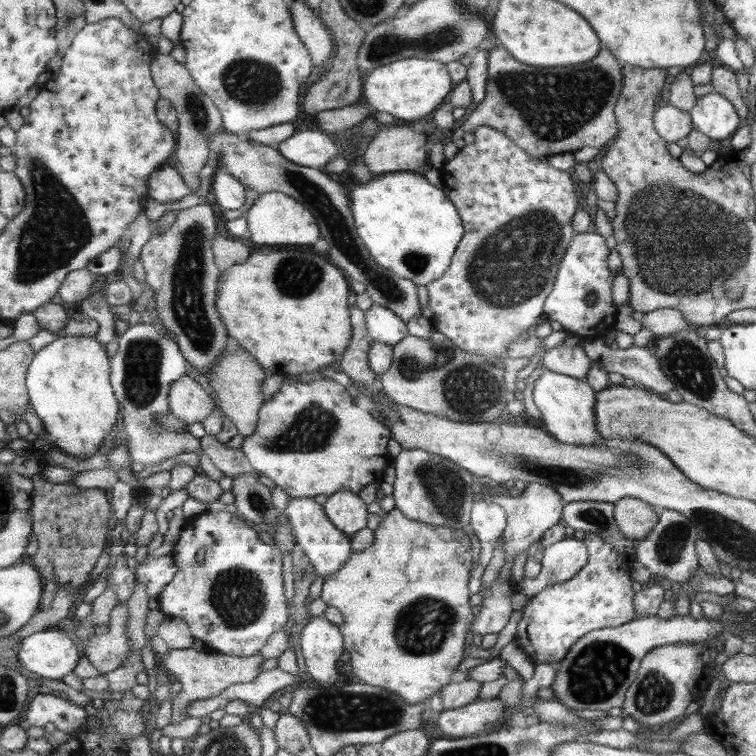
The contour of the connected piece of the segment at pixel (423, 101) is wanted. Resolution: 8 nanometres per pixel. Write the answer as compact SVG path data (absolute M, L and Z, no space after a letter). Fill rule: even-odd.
M402 58L384 66L374 67L363 75L363 97L373 111L388 112L404 121L428 118L442 104L453 84L447 65L425 58Z

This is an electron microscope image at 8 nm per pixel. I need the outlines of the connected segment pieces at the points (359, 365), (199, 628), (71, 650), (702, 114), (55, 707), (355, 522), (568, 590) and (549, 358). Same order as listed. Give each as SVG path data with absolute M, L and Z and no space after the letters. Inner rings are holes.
M356 305L349 307L352 336L340 359L341 371L359 384L372 386L377 374L370 368L368 351L375 340L368 334L365 312Z
M220 511L205 512L186 520L172 551L177 573L158 595L158 609L165 616L182 618L190 635L195 640L201 640L209 651L234 657L252 657L258 654L274 632L288 625L289 606L284 595L281 550L264 543L256 527L239 517L238 513ZM200 548L206 550L203 559L197 554Z
M46 629L22 640L17 661L44 679L62 680L73 672L79 657L78 648L62 631Z
M717 92L697 97L689 113L694 128L711 140L722 143L726 143L740 126L734 105Z
M37 691L34 698L26 704L24 725L44 728L48 722L52 722L58 730L71 734L87 722L88 716L84 707L76 705L70 699Z
M348 490L335 492L323 504L323 509L328 520L349 537L366 527L367 505L356 493Z
M585 533L588 562L566 582L547 586L522 607L522 620L518 622L515 638L518 645L531 658L534 666L552 663L558 667L568 650L582 636L592 630L620 627L626 622L636 620L634 608L633 580L630 578L631 561L620 554L609 542L598 534Z
M580 344L573 346L556 345L547 350L541 360L541 368L582 380L587 377L592 363Z

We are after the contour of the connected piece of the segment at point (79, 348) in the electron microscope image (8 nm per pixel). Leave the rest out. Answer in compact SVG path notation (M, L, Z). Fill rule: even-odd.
M92 336L59 337L35 352L27 368L25 383L29 402L34 407L34 413L42 420L46 433L31 437L32 450L43 454L53 445L62 453L80 459L90 458L99 452L99 448L118 419L119 402L110 382L110 371L110 359L106 354L106 348Z

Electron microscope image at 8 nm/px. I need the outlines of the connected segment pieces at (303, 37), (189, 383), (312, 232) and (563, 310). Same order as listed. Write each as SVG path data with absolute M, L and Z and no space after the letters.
M289 2L289 11L296 34L308 49L311 61L316 66L324 66L333 55L332 37L326 25L305 2Z
M188 375L175 380L169 390L169 411L186 426L202 422L216 406L202 385Z
M280 192L263 193L255 200L252 207L244 214L247 228L254 244L270 244L270 246L284 246L284 244L310 244L321 237L320 229L314 215L300 202Z
M596 231L576 233L572 237L556 272L553 290L543 306L543 314L548 320L560 322L565 332L573 332L578 337L603 338L615 329L617 307L611 295L615 275L608 268L609 254L605 238Z

